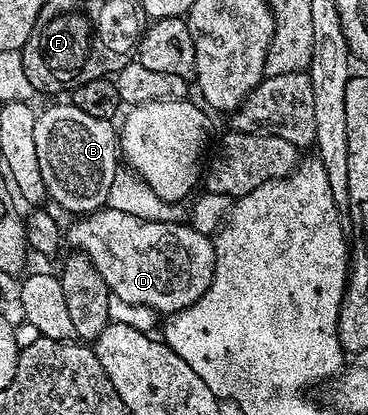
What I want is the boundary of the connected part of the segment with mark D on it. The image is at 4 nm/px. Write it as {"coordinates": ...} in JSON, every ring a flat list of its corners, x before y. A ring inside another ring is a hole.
{"coordinates":[[103,208,94,211,92,214,79,217,77,220,68,226,68,242,75,251,86,254,88,260,96,266,96,271,100,272,104,282,110,289,111,295,118,298,121,302,126,302,129,306,151,306,153,310,157,310,159,315,173,316,178,310,188,308,196,300,200,300,200,296,212,284,214,279,214,244,207,235,196,232,194,227,187,224,185,221,177,222,153,222,152,220,144,220,140,216,128,216,128,212,120,212,119,210,111,210]]}

